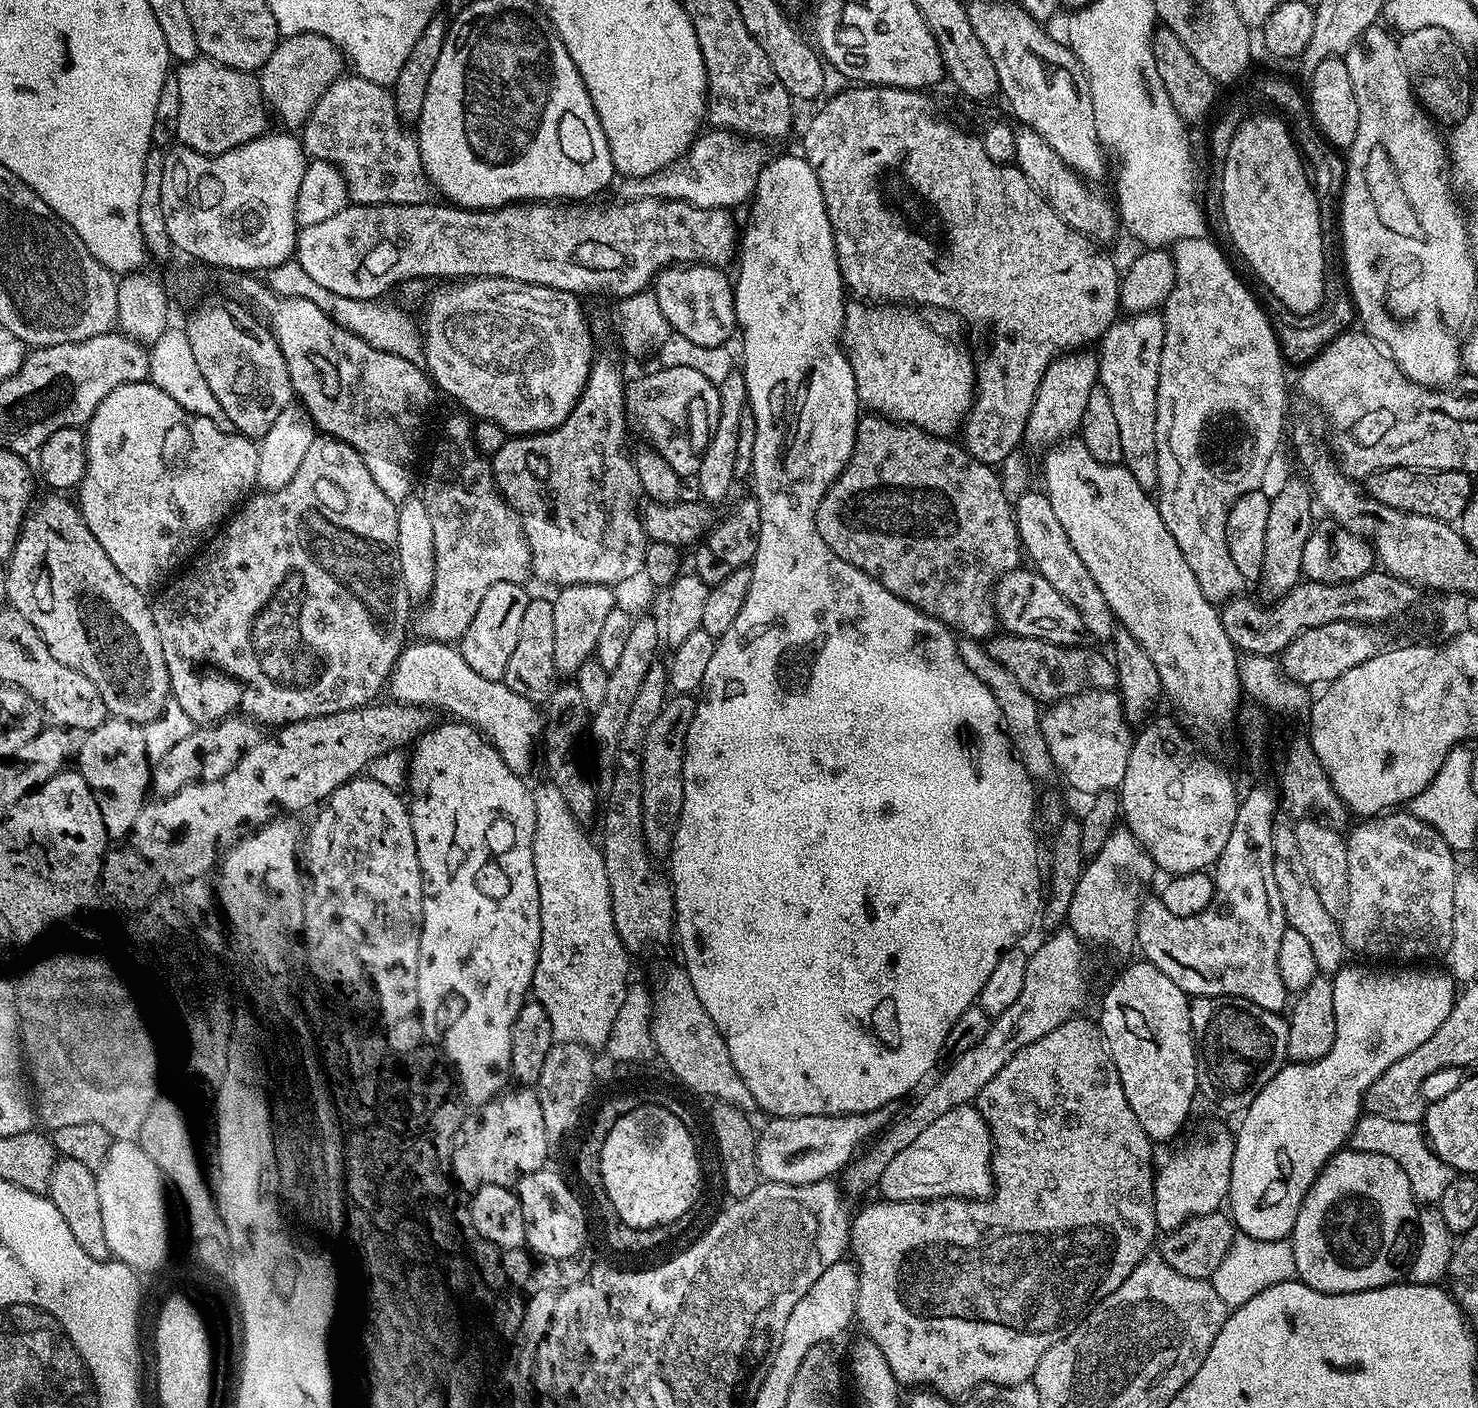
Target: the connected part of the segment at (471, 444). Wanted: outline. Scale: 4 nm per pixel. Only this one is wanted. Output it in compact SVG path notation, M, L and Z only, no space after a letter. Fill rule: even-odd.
M456 410L453 416L445 418L444 429L441 430L440 437L436 440L436 449L432 452L432 460L428 477L424 480L422 497L434 526L436 566L432 594L420 608L421 612L420 609L418 612L419 635L440 644L455 645L466 634L466 626L470 626L474 614L478 612L478 605L490 586L503 580L522 585L529 583L528 576L530 580L533 575L532 555L524 528L520 525L520 516L498 490L491 463L476 444L473 421L463 411Z

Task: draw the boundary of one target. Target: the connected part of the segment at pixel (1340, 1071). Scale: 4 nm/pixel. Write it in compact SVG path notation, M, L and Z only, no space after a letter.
M1351 964L1339 968L1331 977L1334 986L1334 1022L1336 1023L1334 1046L1330 1046L1330 1050L1325 1056L1309 1064L1285 1063L1280 1072L1274 1074L1274 1078L1270 1078L1270 1082L1266 1082L1266 1086L1262 1086L1262 1090L1254 1098L1254 1102L1250 1102L1250 1106L1245 1108L1239 1117L1239 1120L1241 1119L1240 1129L1235 1129L1234 1132L1236 1145L1234 1146L1234 1158L1230 1166L1232 1185L1228 1188L1226 1208L1230 1213L1233 1225L1245 1235L1257 1238L1272 1238L1277 1234L1291 1233L1294 1222L1298 1218L1298 1210L1304 1201L1304 1196L1310 1190L1312 1183L1318 1178L1318 1174L1324 1169L1324 1163L1349 1143L1349 1136L1354 1130L1355 1124L1361 1118L1364 1095L1367 1094L1368 1088L1374 1086L1374 1082L1378 1078L1382 1078L1384 1071L1390 1066L1394 1066L1394 1062L1406 1058L1406 1054L1410 1054L1410 1050L1418 1050L1418 1046L1422 1046L1422 1042L1426 1042L1426 1038L1430 1038L1430 1034L1434 1034L1434 1030L1438 1030L1438 1026L1442 1026L1442 1022L1446 1022L1446 1018L1450 1018L1452 1004L1458 995L1457 983L1452 979L1451 975L1445 974L1443 971L1441 971L1442 973L1423 972L1420 969L1423 967L1420 966L1404 966L1401 968L1396 966L1368 966L1372 968L1363 968L1360 964Z

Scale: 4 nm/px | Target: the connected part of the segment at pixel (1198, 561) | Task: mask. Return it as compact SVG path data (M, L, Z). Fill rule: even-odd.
M1199 236L1178 240L1171 245L1172 261L1176 267L1174 290L1162 305L1164 318L1164 341L1162 342L1162 366L1158 374L1158 402L1156 403L1156 488L1158 507L1162 514L1162 522L1166 522L1166 530L1174 534L1174 542L1178 542L1178 550L1182 550L1182 558L1194 570L1194 578L1198 578L1198 586L1202 594L1217 606L1239 597L1246 587L1242 574L1238 574L1238 566L1234 566L1234 558L1230 558L1228 539L1226 538L1226 518L1232 504L1247 492L1257 491L1268 472L1268 463L1276 452L1276 443L1280 440L1280 431L1284 428L1284 407L1288 404L1288 384L1284 381L1286 361L1280 353L1280 344L1276 340L1277 329L1268 321L1264 308L1252 297L1252 292L1240 281L1238 273L1232 269L1230 261L1224 257L1221 245L1215 239Z

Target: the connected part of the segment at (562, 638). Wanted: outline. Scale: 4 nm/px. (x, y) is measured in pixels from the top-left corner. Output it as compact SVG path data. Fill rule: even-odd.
M566 584L554 596L554 666L557 673L576 673L582 662L593 659L598 646L598 633L610 610L618 606L611 587L606 584Z

